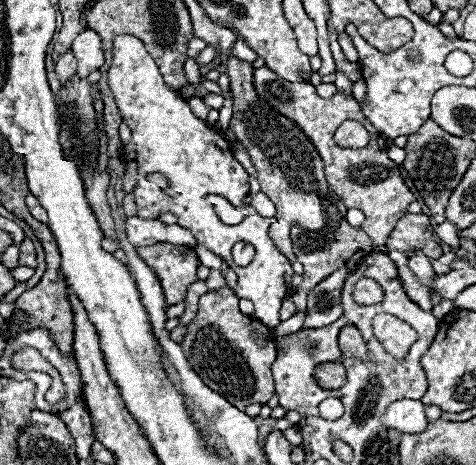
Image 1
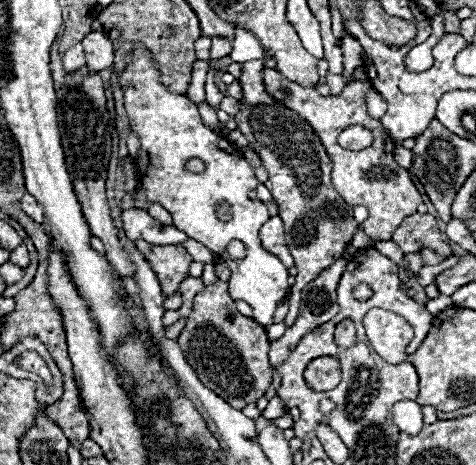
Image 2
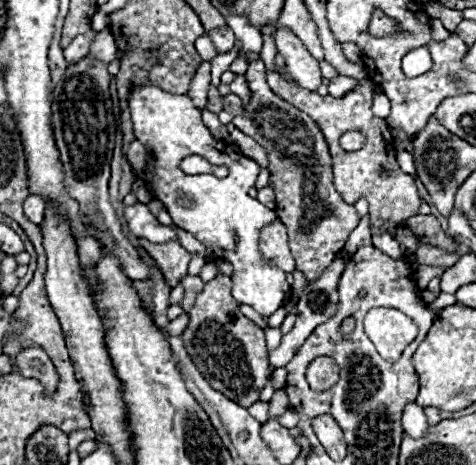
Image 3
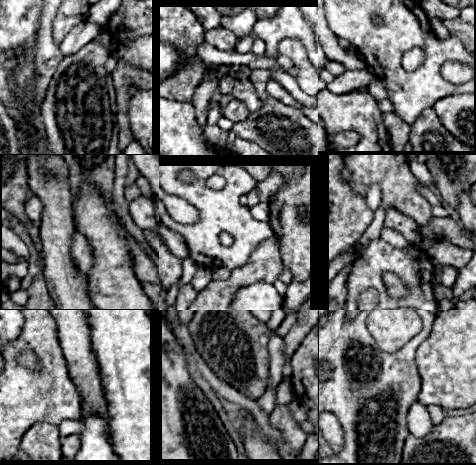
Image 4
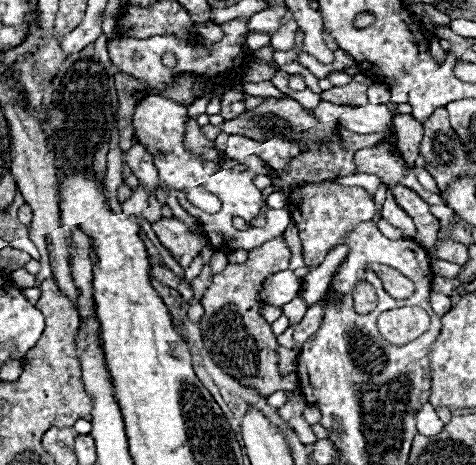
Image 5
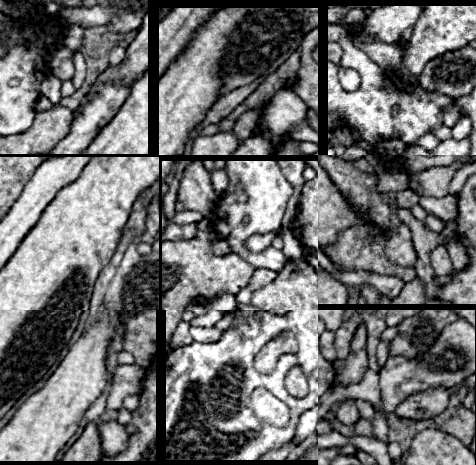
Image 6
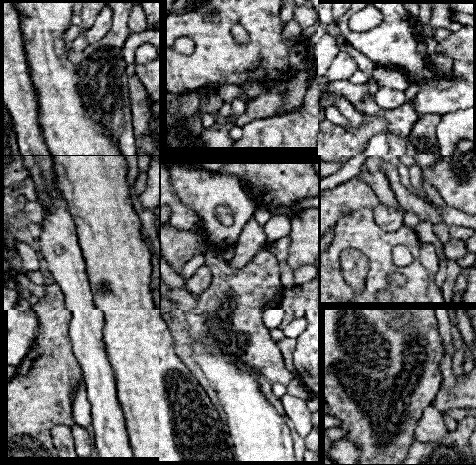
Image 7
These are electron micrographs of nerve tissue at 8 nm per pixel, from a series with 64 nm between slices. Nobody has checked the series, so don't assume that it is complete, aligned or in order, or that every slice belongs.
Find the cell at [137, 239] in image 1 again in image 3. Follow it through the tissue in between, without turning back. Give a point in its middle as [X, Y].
[140, 220]

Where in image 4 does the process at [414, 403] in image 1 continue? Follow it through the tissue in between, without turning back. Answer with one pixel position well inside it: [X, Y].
[419, 421]

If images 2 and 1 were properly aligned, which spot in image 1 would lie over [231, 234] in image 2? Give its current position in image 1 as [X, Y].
[237, 235]

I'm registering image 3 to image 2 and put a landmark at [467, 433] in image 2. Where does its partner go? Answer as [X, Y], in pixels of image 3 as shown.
[467, 433]

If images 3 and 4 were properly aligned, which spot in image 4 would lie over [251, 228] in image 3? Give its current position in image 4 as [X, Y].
[243, 239]

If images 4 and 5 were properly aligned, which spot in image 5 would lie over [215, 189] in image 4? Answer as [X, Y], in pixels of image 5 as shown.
[231, 175]

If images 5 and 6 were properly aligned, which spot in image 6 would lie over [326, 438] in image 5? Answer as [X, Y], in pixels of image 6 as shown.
[119, 419]

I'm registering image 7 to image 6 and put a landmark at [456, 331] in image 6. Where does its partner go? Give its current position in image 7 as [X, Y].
[447, 124]

